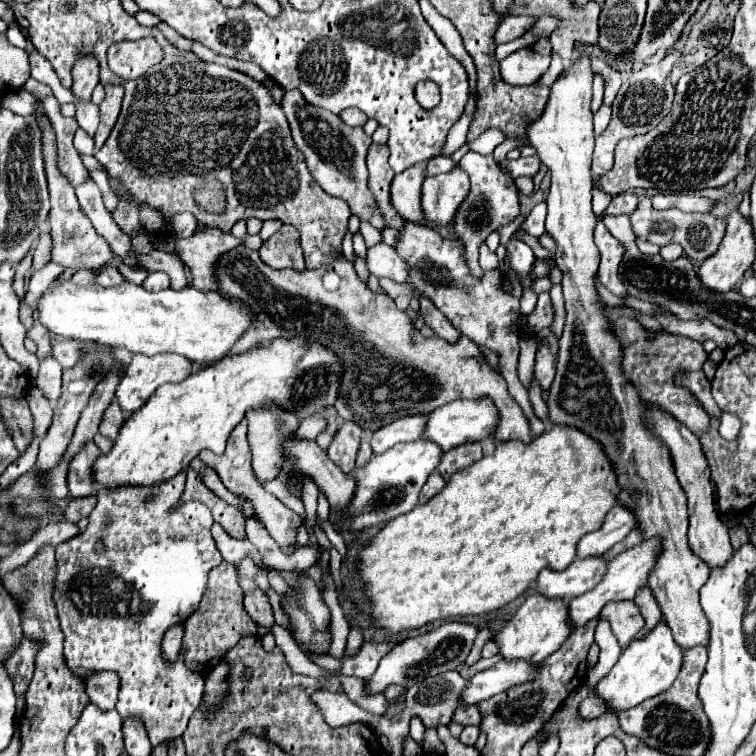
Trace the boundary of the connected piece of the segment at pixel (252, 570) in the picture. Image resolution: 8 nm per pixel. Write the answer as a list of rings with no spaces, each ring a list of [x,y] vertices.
[[[244,558],[244,560],[238,564],[238,574],[242,574],[242,576],[254,578],[258,572],[260,572],[260,568],[258,568],[250,558]]]

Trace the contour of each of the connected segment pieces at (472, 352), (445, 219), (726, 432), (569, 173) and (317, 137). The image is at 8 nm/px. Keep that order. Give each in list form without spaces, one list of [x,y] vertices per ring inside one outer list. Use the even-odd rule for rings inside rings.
[[[238,246],[222,256],[216,274],[224,292],[244,300],[252,312],[256,312],[256,324],[244,332],[226,356],[246,352],[260,342],[268,344],[276,338],[292,340],[292,336],[328,344],[328,348],[340,352],[340,360],[344,360],[340,396],[334,404],[344,420],[352,420],[360,428],[376,432],[392,420],[412,414],[430,414],[434,408],[458,398],[490,398],[500,414],[498,426],[492,432],[494,440],[522,440],[528,444],[534,438],[528,418],[508,394],[504,378],[490,370],[472,340],[462,336],[458,344],[448,344],[442,338],[424,338],[414,328],[410,316],[398,310],[390,296],[372,292],[358,278],[346,258],[306,272],[272,270],[260,260],[258,252]]]
[[[454,168],[448,174],[430,176],[422,188],[422,208],[428,222],[448,224],[470,190],[468,174],[462,168]]]
[[[722,412],[718,431],[724,440],[736,440],[740,434],[740,426],[742,426],[742,422],[738,416],[732,416],[730,412]]]
[[[580,54],[552,84],[542,116],[526,128],[528,142],[538,150],[538,156],[552,174],[546,234],[556,242],[554,262],[562,272],[562,294],[566,304],[566,324],[560,338],[556,378],[548,398],[550,422],[580,428],[584,434],[600,442],[620,484],[616,502],[636,512],[636,528],[644,534],[644,540],[662,540],[662,552],[648,576],[648,586],[654,592],[662,618],[668,622],[676,644],[688,650],[708,644],[708,618],[700,608],[698,592],[708,580],[710,568],[696,558],[688,546],[686,494],[674,474],[668,448],[664,448],[662,440],[654,438],[644,426],[644,412],[648,406],[622,372],[620,344],[616,344],[616,336],[608,332],[610,318],[604,314],[604,302],[596,292],[600,252],[594,244],[594,228],[598,220],[590,204],[590,158],[594,148],[590,112],[592,78],[594,70],[590,56]]]
[[[284,90],[282,104],[284,104],[282,110],[292,128],[292,138],[296,142],[298,150],[304,154],[308,170],[312,172],[314,180],[330,196],[336,196],[336,198],[342,198],[344,202],[348,202],[354,216],[370,222],[376,230],[384,230],[386,228],[384,216],[376,204],[376,198],[372,196],[372,192],[368,188],[366,152],[368,152],[368,146],[372,144],[372,138],[368,134],[364,134],[362,128],[346,126],[338,116],[332,116],[328,110],[310,106],[296,90]]]

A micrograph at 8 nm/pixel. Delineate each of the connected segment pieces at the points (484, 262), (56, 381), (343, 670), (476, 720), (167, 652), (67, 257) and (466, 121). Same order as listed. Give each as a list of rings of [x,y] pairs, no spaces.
[[[486,244],[480,246],[480,266],[482,266],[484,272],[486,272],[486,270],[492,270],[492,268],[500,268],[500,262],[498,262],[496,254],[492,254],[492,252],[486,248]]]
[[[48,356],[40,364],[40,372],[36,376],[36,388],[42,390],[42,394],[48,400],[58,400],[60,398],[60,388],[62,388],[62,368],[54,360],[54,356]]]
[[[364,642],[360,646],[360,650],[354,656],[342,656],[342,666],[336,672],[336,676],[358,676],[368,680],[368,676],[372,676],[372,672],[376,672],[380,658],[392,648],[394,644],[372,644],[372,642]]]
[[[472,706],[472,708],[460,708],[458,712],[454,712],[454,722],[460,722],[464,726],[468,724],[474,724],[474,726],[480,726],[482,722],[482,714],[480,714],[480,708]]]
[[[176,624],[172,626],[166,636],[164,636],[164,642],[162,642],[162,650],[164,650],[164,656],[168,660],[176,660],[178,654],[180,654],[180,648],[182,648],[182,636],[184,636],[184,628],[182,624]]]
[[[48,120],[48,124],[44,124],[44,168],[46,168],[46,180],[48,180],[48,192],[50,192],[50,226],[52,226],[52,260],[62,264],[62,266],[72,266],[72,268],[96,268],[102,264],[108,264],[114,258],[114,252],[108,248],[106,240],[96,234],[96,230],[92,228],[90,220],[84,216],[84,212],[80,210],[80,204],[76,200],[74,188],[72,184],[68,184],[68,180],[64,180],[64,174],[58,170],[56,164],[56,134],[52,130],[52,124]]]
[[[474,98],[468,100],[466,108],[464,108],[464,116],[460,116],[460,120],[452,126],[450,134],[448,134],[448,140],[444,144],[444,152],[442,156],[450,156],[454,154],[464,142],[466,142],[466,132],[468,132],[468,126],[472,122],[472,114],[474,114]]]

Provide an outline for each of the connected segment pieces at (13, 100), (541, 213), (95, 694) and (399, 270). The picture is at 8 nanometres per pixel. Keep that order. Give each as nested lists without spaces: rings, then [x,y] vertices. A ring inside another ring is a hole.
[[[24,88],[22,90],[12,90],[8,92],[4,98],[2,98],[2,106],[12,110],[14,114],[20,114],[20,116],[30,116],[36,102],[34,102],[34,96],[30,92],[26,92]]]
[[[540,202],[532,208],[528,218],[520,224],[520,230],[530,236],[540,238],[544,234],[544,218],[546,218],[546,202]]]
[[[98,672],[86,680],[86,692],[100,710],[112,710],[118,698],[120,678],[114,672]]]
[[[376,244],[368,250],[366,264],[370,272],[378,278],[390,278],[398,284],[408,282],[408,264],[404,264],[404,258],[398,256],[398,252],[386,244]]]

